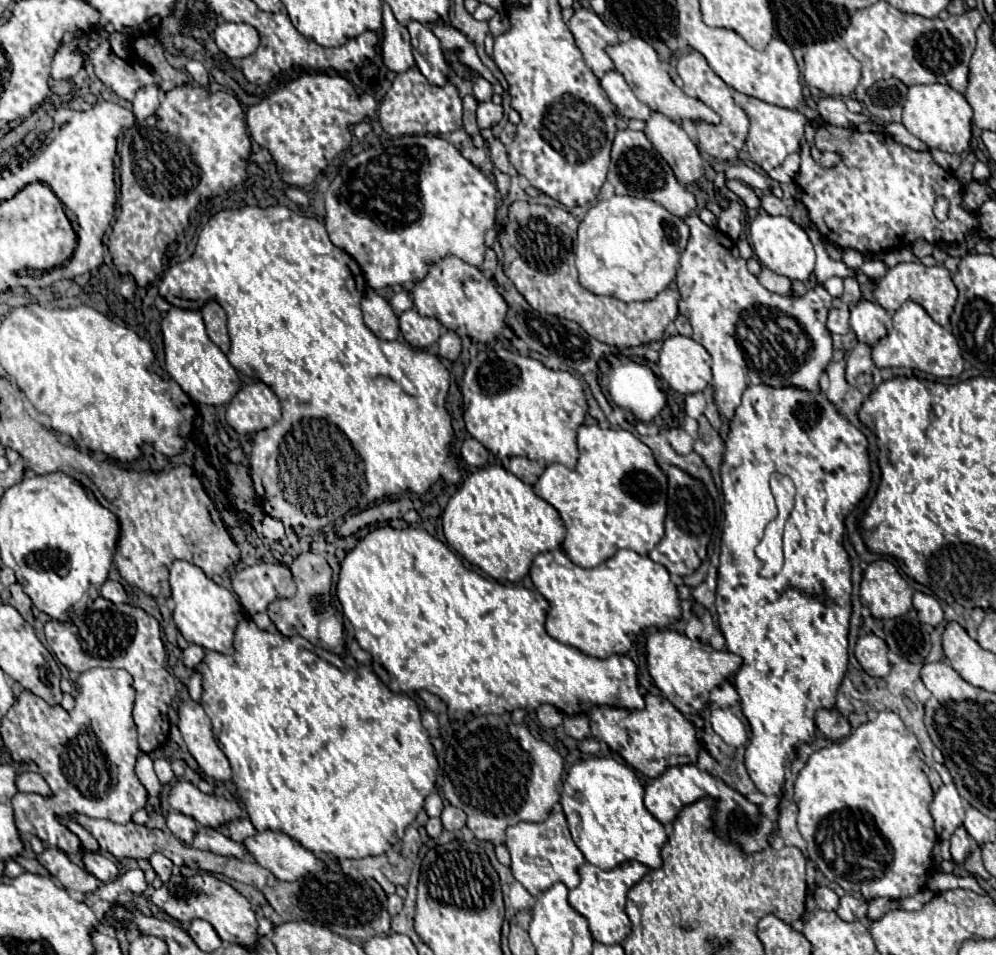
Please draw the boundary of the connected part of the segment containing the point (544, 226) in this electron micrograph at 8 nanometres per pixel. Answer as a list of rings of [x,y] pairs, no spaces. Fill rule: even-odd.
[[[514,201],[508,207],[506,221],[498,227],[498,239],[504,251],[502,269],[506,277],[538,313],[576,321],[590,337],[602,343],[636,347],[648,341],[660,341],[666,325],[678,315],[680,293],[676,289],[664,289],[650,301],[624,303],[616,297],[604,297],[584,289],[578,283],[578,271],[574,267],[574,237],[578,225],[580,221],[566,209]]]

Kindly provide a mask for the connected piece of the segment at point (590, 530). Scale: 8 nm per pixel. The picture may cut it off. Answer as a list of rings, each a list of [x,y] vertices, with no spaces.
[[[580,425],[578,429],[578,465],[568,469],[564,465],[548,465],[534,485],[534,493],[550,503],[562,517],[566,537],[562,551],[578,567],[596,567],[618,549],[632,549],[648,555],[654,545],[664,537],[666,517],[666,475],[656,465],[652,451],[624,429],[600,429],[598,425]]]

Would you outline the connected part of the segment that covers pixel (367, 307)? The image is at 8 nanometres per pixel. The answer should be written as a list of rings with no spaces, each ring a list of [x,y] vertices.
[[[368,289],[362,299],[362,313],[364,313],[364,323],[378,339],[394,341],[400,337],[398,317],[394,315],[388,301],[376,295],[372,289]]]

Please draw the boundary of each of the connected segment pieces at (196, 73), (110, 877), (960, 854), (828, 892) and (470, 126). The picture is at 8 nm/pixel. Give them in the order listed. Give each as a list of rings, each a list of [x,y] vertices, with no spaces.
[[[195,60],[188,61],[185,65],[185,71],[189,73],[201,86],[209,86],[209,72],[201,62]]]
[[[82,847],[82,863],[86,867],[88,873],[92,873],[94,877],[98,877],[104,883],[110,883],[118,877],[118,867],[114,861],[110,861],[108,857],[104,857],[100,851],[88,851]]]
[[[958,827],[950,837],[952,863],[962,863],[968,857],[968,851],[970,851],[970,835],[964,827]]]
[[[820,885],[814,891],[814,901],[820,909],[826,909],[826,911],[834,911],[838,907],[838,895],[832,889],[824,887],[824,885]]]
[[[472,95],[464,97],[464,129],[468,135],[476,135],[480,131],[476,125],[476,105],[478,101]]]

